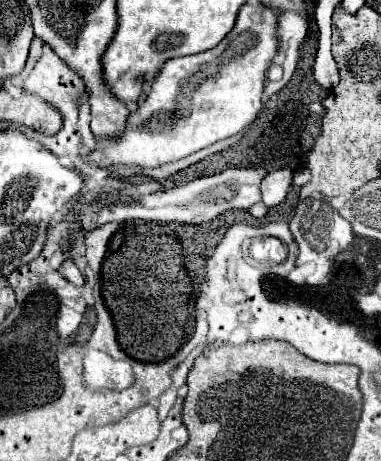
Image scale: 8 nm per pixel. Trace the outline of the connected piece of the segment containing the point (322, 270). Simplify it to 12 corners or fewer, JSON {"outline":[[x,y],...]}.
{"outline":[[320,194],[296,206],[296,264],[314,262],[308,284],[328,282],[352,226]]}

